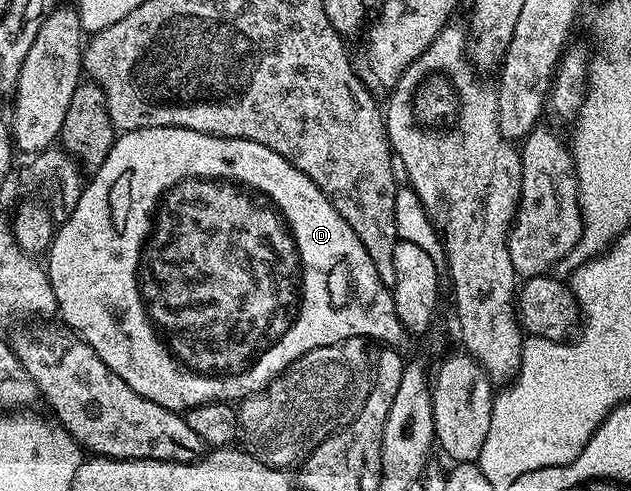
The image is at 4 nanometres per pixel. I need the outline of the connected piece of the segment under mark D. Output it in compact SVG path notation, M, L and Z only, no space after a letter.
M182 127L139 129L129 133L120 133L113 140L112 150L106 155L102 167L95 170L91 177L85 184L78 203L67 214L68 218L65 219L64 226L61 229L59 226L55 230L52 245L46 254L46 268L52 290L56 296L56 308L59 316L61 318L64 316L65 323L72 328L69 330L81 341L85 341L98 355L98 359L102 359L102 363L106 363L106 367L110 367L110 371L114 371L114 375L118 375L118 379L130 383L130 387L134 387L134 391L138 395L150 399L150 403L158 403L158 407L187 411L193 409L195 405L208 405L211 401L236 403L252 393L257 393L259 389L265 389L286 366L293 365L299 357L306 355L306 351L314 351L318 347L326 347L327 345L337 345L340 342L340 321L348 321L348 313L336 313L336 337L334 337L332 335L332 305L348 305L348 297L368 297L368 293L372 289L374 269L369 266L366 247L362 247L362 243L358 239L358 235L354 235L350 223L346 223L346 219L342 219L342 215L338 215L338 211L332 206L328 196L309 177L302 175L302 171L298 171L298 167L294 167L286 159L282 159L282 155L270 151L268 147L262 147L260 143L234 139L233 137L215 137L214 135L206 135L202 131L190 131Z

